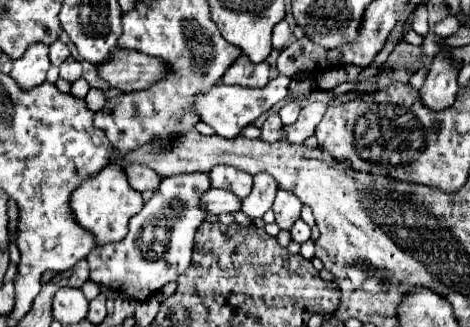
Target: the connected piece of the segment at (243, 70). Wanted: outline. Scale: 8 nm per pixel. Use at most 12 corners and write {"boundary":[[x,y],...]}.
{"boundary":[[240,56],[222,76],[224,84],[264,88],[270,64]]}

